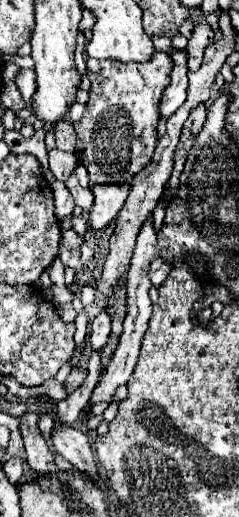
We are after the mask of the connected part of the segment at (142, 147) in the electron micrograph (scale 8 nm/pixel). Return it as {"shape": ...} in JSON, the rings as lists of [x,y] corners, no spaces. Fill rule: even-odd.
{"shape":[[[156,50],[146,62],[120,62],[120,60],[94,60],[86,62],[86,76],[90,78],[90,100],[86,102],[86,112],[82,120],[74,124],[76,128],[76,158],[88,168],[88,176],[92,184],[122,184],[128,182],[134,174],[138,174],[154,154],[156,148],[156,126],[158,126],[158,102],[160,96],[170,84],[170,68],[172,58],[168,52]]]}

